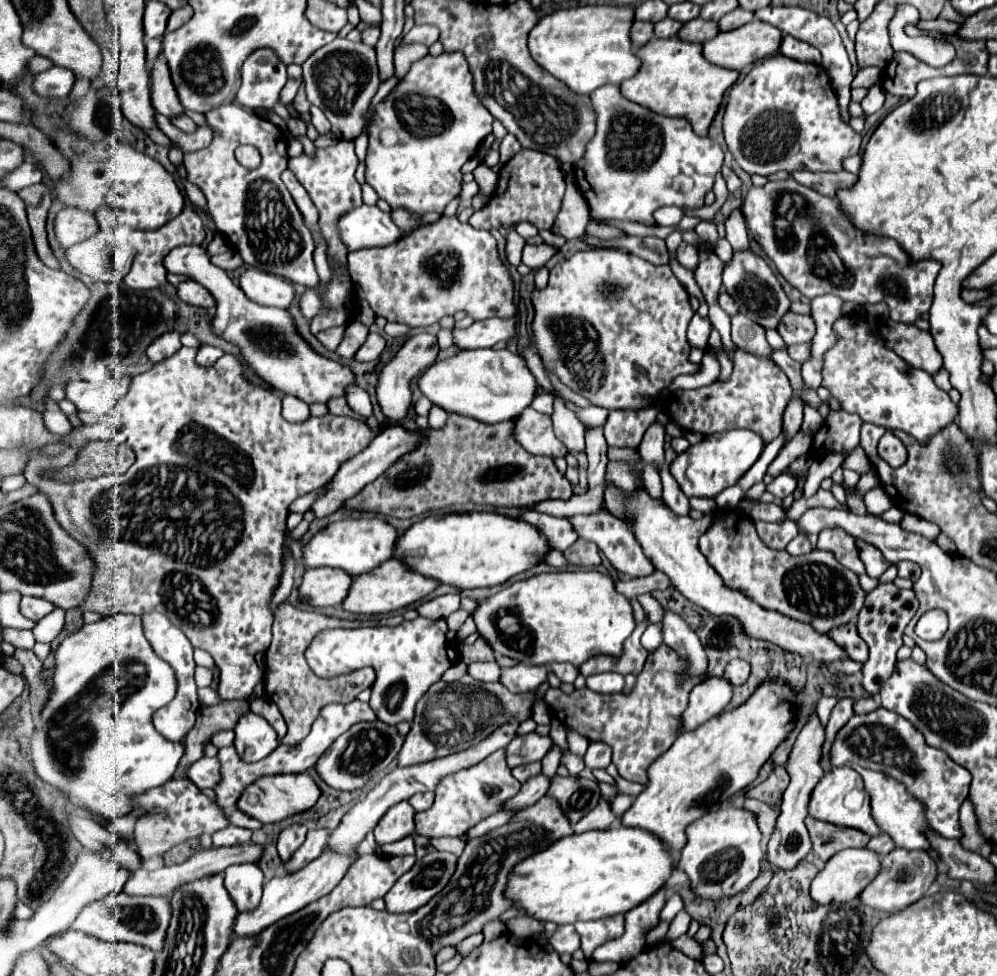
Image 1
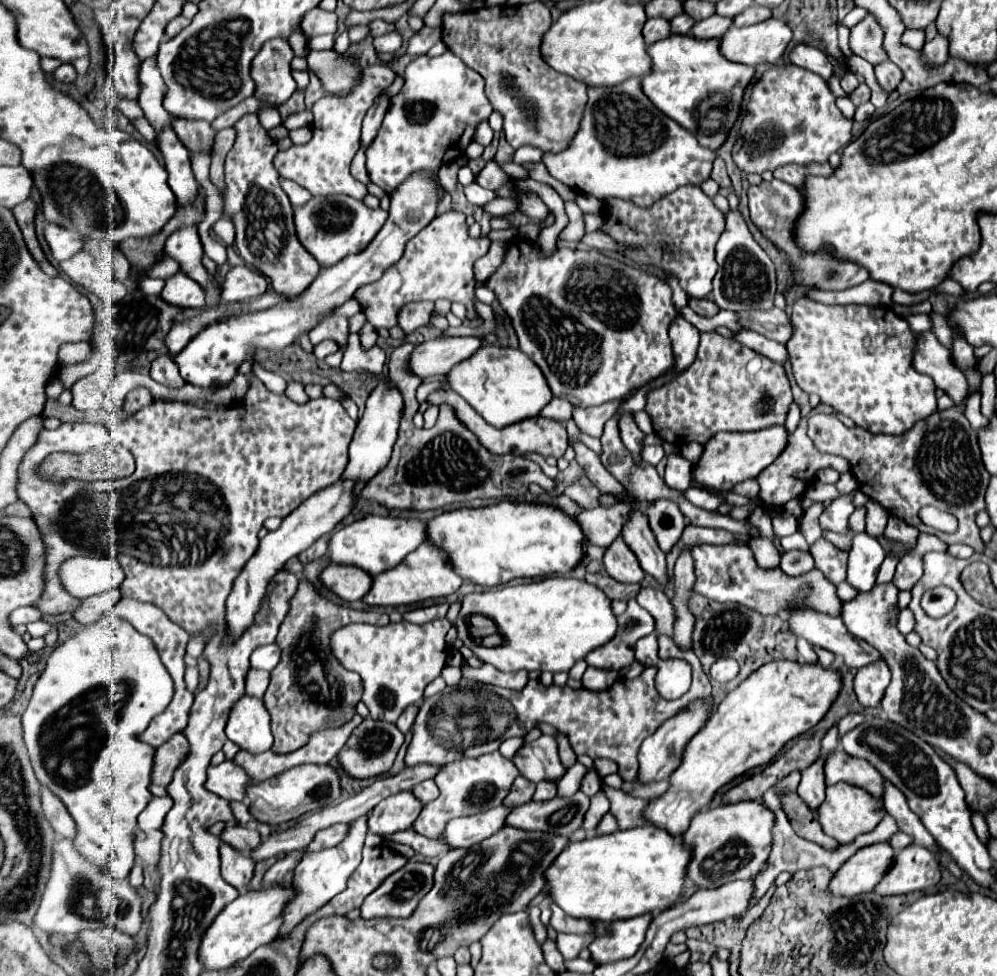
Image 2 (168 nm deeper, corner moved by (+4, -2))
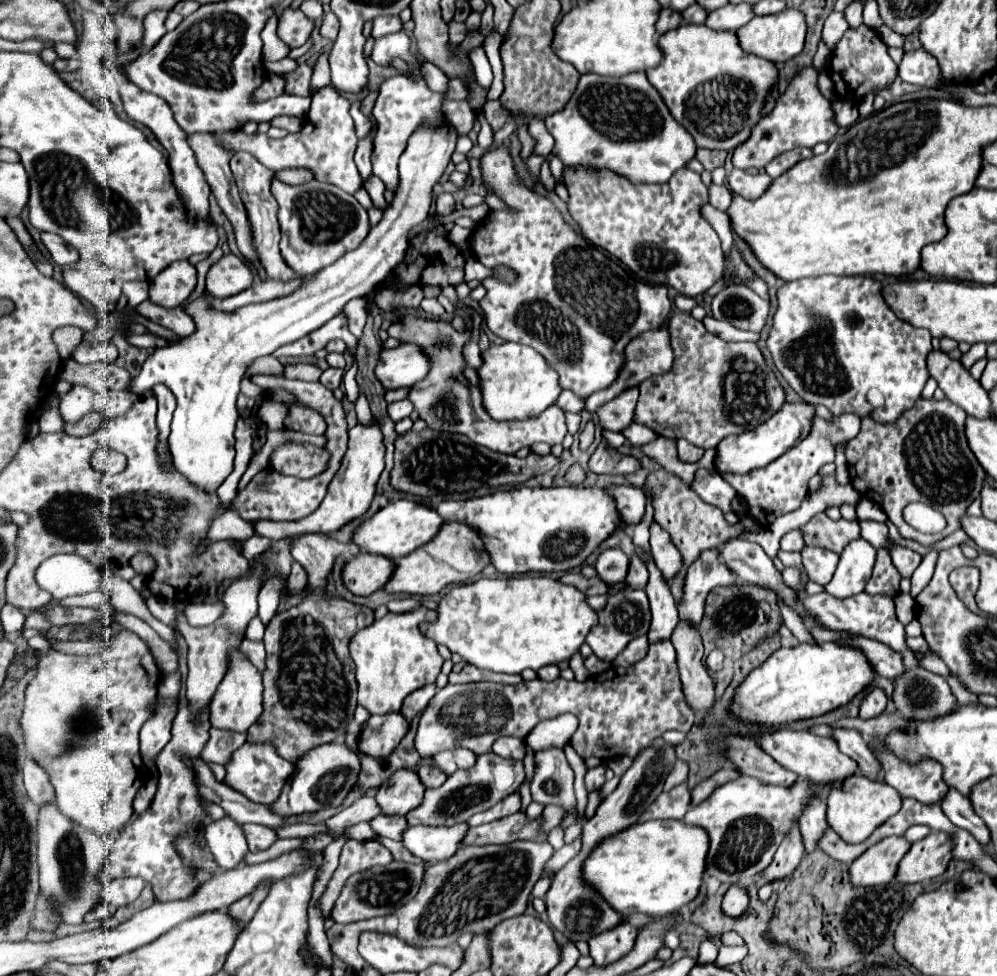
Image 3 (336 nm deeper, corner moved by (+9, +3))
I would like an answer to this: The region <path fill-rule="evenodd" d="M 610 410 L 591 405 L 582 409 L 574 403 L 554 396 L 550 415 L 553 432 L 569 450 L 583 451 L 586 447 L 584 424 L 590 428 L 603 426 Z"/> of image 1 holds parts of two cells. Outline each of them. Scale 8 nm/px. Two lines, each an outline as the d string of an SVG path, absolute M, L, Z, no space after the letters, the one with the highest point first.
M560 395L554 396L550 415L553 432L569 450L583 451L586 447L584 424Z
M568 400L566 401L566 404L567 407L571 408L571 410L578 415L578 418L580 418L583 424L590 425L590 428L603 426L603 424L606 422L608 413L610 413L610 410L608 409L603 409L594 405L582 409Z

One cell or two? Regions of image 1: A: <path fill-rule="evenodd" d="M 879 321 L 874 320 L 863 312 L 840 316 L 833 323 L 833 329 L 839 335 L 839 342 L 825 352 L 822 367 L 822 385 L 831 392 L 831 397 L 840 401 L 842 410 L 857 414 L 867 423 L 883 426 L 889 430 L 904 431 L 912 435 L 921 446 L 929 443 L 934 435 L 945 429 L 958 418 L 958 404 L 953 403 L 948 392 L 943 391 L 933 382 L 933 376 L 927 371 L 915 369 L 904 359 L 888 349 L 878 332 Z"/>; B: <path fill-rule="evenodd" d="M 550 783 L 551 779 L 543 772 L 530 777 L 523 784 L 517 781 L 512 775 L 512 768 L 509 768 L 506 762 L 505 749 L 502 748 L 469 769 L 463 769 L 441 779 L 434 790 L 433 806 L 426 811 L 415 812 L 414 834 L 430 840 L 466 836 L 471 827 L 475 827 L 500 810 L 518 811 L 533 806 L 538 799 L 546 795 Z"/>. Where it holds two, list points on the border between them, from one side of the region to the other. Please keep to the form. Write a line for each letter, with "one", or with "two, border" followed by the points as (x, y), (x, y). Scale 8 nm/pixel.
A: one
B: two, border (522, 784), (517, 792), (504, 803), (504, 808)

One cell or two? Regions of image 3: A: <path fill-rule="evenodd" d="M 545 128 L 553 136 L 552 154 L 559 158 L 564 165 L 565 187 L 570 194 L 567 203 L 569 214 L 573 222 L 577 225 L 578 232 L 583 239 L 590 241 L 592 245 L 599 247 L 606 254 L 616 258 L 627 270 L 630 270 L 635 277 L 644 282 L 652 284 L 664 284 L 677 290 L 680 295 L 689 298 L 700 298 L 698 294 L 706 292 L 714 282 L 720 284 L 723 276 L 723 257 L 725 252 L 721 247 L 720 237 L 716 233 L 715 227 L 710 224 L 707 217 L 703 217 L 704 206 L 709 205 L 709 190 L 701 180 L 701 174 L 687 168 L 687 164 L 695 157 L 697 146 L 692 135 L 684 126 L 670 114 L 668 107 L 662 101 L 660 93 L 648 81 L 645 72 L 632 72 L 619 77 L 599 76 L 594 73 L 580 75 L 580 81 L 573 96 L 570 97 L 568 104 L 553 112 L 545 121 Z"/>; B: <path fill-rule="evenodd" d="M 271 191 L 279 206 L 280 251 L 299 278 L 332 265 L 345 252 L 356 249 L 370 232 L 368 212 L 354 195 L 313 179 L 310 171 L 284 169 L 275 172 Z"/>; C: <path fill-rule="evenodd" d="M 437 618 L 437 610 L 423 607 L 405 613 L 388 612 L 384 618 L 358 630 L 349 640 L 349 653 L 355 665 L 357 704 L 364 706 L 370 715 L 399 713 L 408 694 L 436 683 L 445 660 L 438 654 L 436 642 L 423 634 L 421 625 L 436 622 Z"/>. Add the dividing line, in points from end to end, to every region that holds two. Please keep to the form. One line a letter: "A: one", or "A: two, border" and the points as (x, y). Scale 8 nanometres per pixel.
A: two, border (686, 167), (681, 167), (665, 183), (634, 183), (610, 170), (564, 168)
B: two, border (275, 179), (293, 186), (304, 183), (310, 178), (312, 179)
C: one

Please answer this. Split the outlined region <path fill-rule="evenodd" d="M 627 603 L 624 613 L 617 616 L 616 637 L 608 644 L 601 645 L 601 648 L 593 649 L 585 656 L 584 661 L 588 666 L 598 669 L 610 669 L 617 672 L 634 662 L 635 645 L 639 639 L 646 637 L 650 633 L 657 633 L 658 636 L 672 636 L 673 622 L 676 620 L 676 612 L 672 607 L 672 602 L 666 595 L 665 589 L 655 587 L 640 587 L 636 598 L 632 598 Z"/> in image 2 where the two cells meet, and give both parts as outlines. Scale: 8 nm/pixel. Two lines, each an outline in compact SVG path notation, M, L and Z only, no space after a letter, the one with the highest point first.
M640 587L636 595L637 604L654 617L656 622L655 633L658 636L672 636L673 622L676 620L676 612L672 602L666 595L665 589L655 587Z
M636 598L627 603L624 613L617 616L616 637L601 648L593 649L585 656L588 666L598 669L610 669L617 672L634 662L635 645L639 639L654 633L654 617L637 604Z

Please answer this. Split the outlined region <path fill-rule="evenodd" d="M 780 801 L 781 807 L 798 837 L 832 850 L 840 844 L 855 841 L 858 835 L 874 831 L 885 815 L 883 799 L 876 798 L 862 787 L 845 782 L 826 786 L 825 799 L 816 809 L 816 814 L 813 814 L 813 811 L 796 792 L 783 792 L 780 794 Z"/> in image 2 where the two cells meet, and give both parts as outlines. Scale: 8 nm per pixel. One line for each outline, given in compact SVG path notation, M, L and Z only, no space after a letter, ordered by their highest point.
M845 782L826 786L825 799L816 809L816 816L825 834L840 844L851 843L858 835L874 831L884 815L883 799L876 798L862 787Z
M796 792L780 794L781 807L798 837L822 845L825 849L836 849L840 845L833 837L825 834L809 806Z

